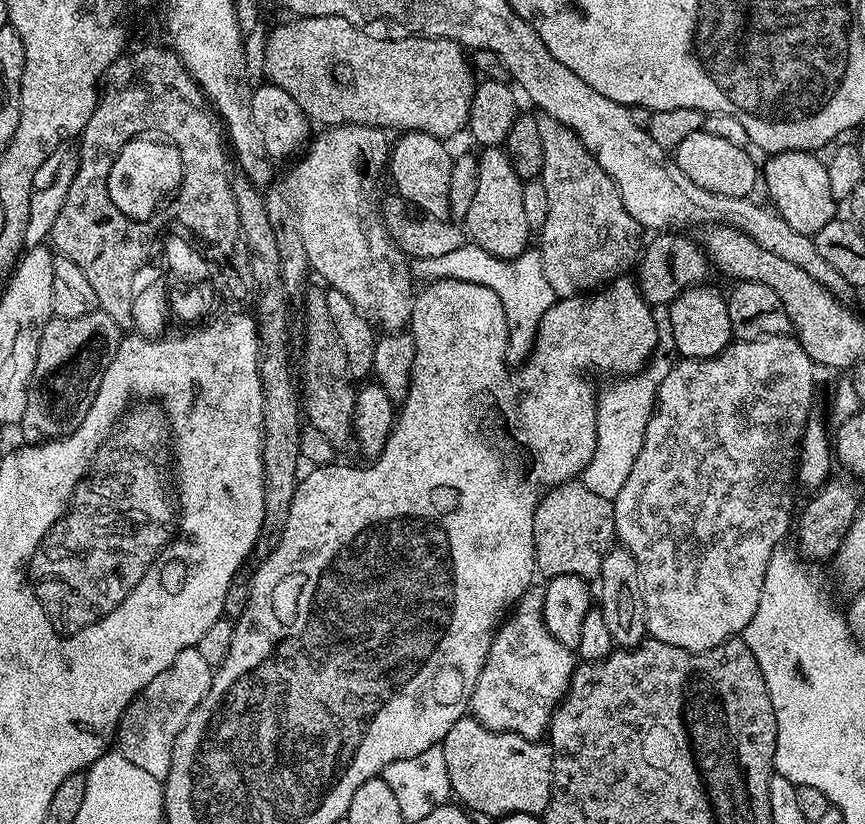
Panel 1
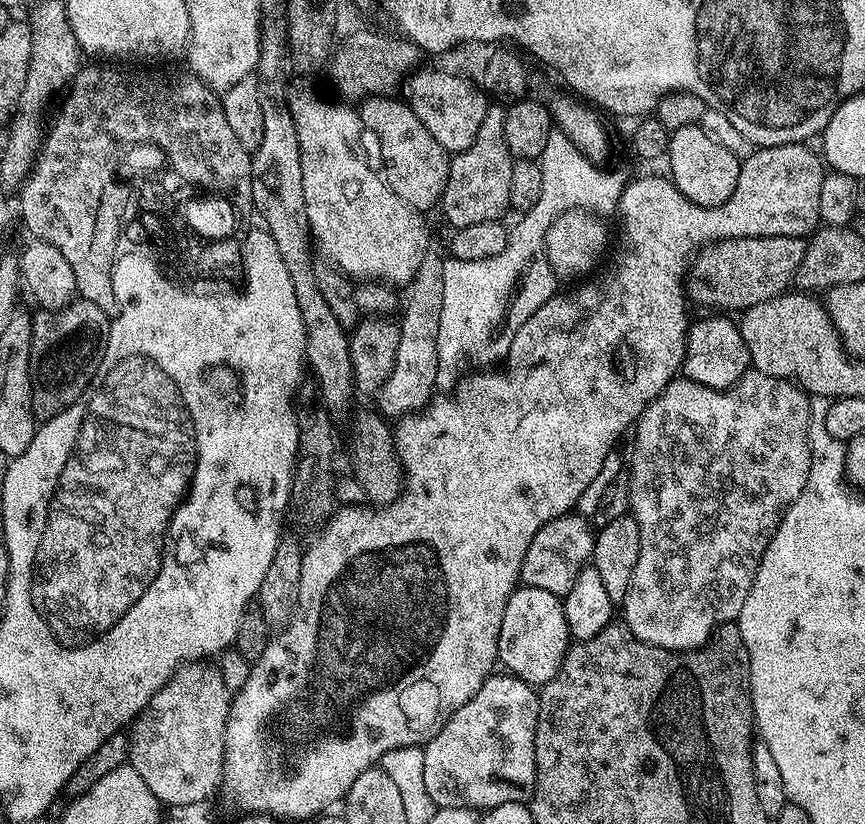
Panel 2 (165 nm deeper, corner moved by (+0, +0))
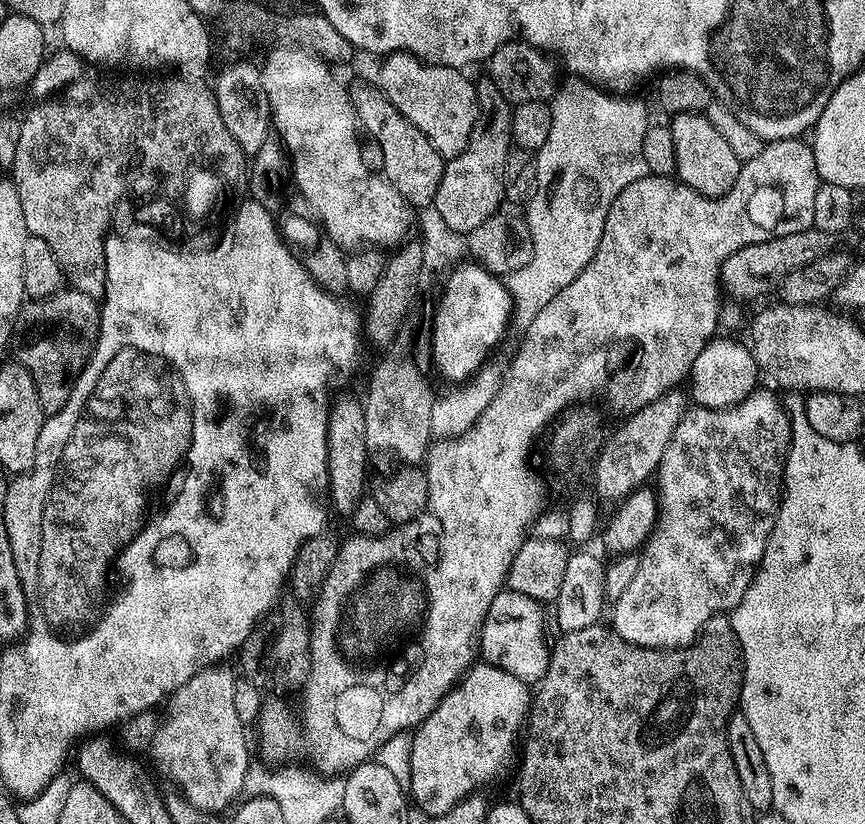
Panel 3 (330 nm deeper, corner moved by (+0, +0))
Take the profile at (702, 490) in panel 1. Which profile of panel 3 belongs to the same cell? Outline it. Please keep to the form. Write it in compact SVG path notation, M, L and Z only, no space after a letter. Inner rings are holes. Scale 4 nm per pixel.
M754 391L742 403L736 404L732 408L689 407L688 411L684 413L684 417L680 419L674 432L674 438L670 442L670 446L666 446L666 454L662 454L662 462L654 473L654 484L658 489L660 502L660 518L656 531L652 533L651 540L642 550L638 575L631 580L626 594L622 594L622 598L615 600L610 608L610 616L612 612L610 627L616 635L635 648L662 648L665 650L685 648L687 644L691 644L699 637L707 620L721 614L731 613L732 609L738 606L738 602L742 602L746 590L752 584L752 579L756 577L760 559L766 550L766 542L770 538L770 530L776 521L776 512L780 509L780 494L784 479L783 455L788 446L788 437L788 417L783 405L778 401L778 396L772 392Z

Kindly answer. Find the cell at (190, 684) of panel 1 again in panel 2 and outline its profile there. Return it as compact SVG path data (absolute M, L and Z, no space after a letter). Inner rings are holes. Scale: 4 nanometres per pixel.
M188 662L176 669L174 675L165 682L162 690L158 690L158 694L154 694L154 698L150 698L150 702L144 709L136 715L136 719L130 725L130 735L128 736L128 763L134 770L138 770L138 774L142 774L142 782L146 782L146 786L150 786L150 794L154 794L154 798L158 798L161 805L164 806L186 806L187 804L204 804L207 796L212 790L221 783L222 771L224 769L224 727L226 726L226 718L228 717L228 705L230 703L230 693L226 682L222 682L222 674L219 667L212 668L208 662Z

